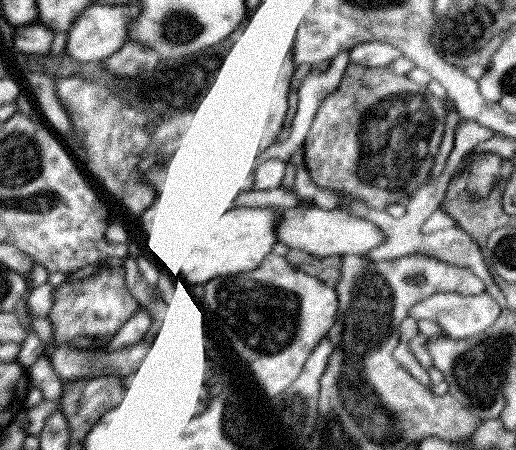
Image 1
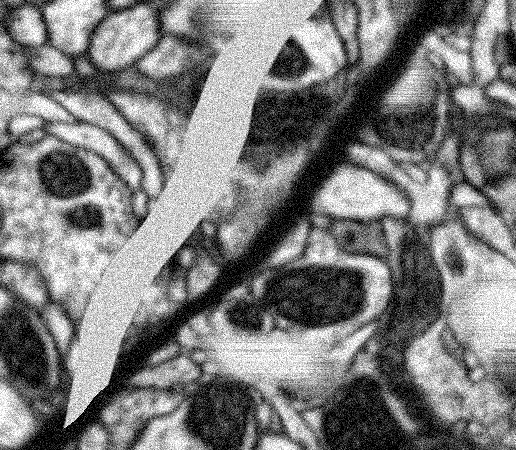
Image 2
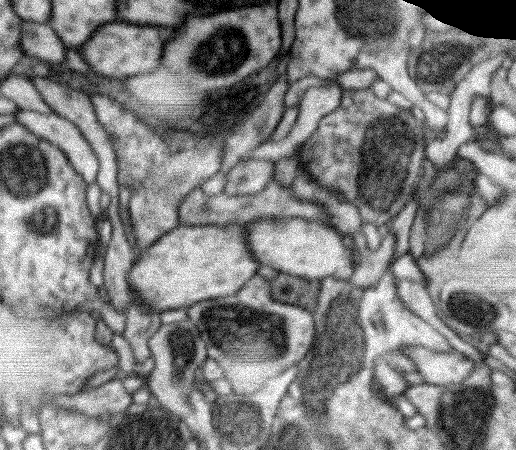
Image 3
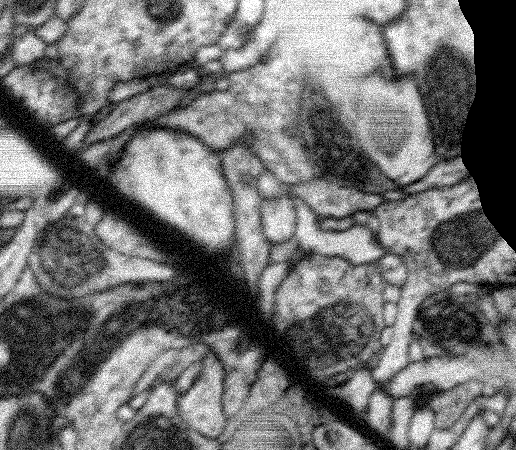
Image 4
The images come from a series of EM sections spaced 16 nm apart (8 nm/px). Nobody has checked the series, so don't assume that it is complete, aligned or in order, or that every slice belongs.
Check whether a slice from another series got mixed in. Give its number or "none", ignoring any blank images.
none

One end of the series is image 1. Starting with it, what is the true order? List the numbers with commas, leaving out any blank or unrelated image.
1, 4, 2, 3

